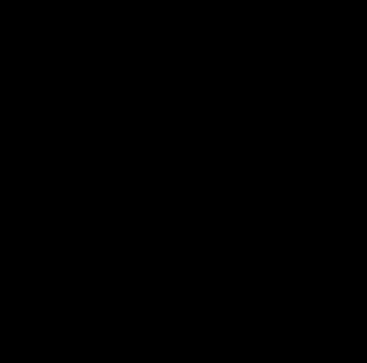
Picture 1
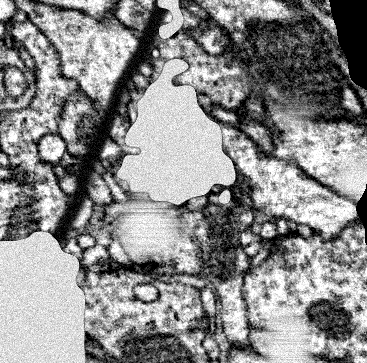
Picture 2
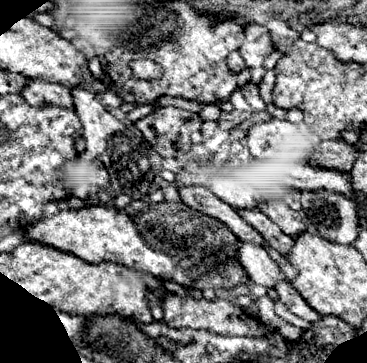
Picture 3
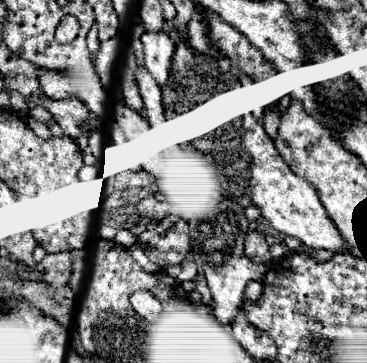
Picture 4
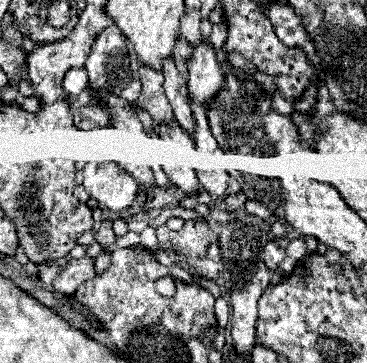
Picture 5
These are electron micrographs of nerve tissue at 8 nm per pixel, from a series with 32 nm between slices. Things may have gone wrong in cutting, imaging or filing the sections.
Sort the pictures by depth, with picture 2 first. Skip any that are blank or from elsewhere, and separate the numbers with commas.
2, 5, 3, 4

